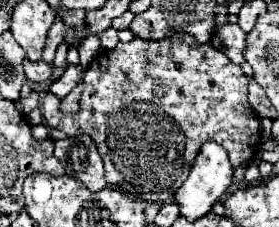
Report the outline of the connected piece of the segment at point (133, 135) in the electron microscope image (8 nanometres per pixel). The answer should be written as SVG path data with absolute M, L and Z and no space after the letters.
M173 35L171 39L163 39L163 43L151 43L151 41L143 41L143 39L133 39L129 43L117 43L115 49L111 51L103 51L99 53L91 63L89 63L89 69L85 71L85 77L83 77L83 95L81 95L81 111L77 115L63 115L59 111L59 99L55 99L55 95L47 93L45 99L43 99L43 105L41 105L41 111L43 111L43 117L45 117L45 123L53 129L61 129L67 133L67 137L75 137L79 133L87 133L95 143L97 143L97 149L99 149L99 155L105 163L105 179L111 187L119 187L121 191L141 199L141 201L147 201L147 203L167 203L167 201L173 201L173 195L175 191L183 185L183 181L187 179L189 175L189 169L191 169L191 163L193 159L197 157L199 153L199 147L205 143L205 141L215 141L219 143L221 147L227 149L229 153L229 159L233 163L233 167L239 167L239 165L245 165L249 159L253 159L259 151L259 145L261 145L261 119L257 117L257 113L251 109L249 101L247 101L247 85L249 85L249 79L243 75L241 67L231 63L221 51L215 51L213 47L209 47L207 43L201 45L197 43L197 39L191 39L191 35Z

